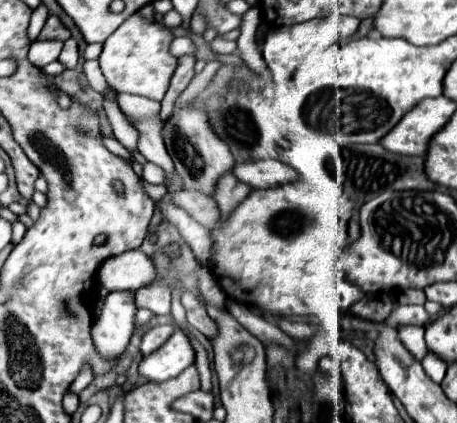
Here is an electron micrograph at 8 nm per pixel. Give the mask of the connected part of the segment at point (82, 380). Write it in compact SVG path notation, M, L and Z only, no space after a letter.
M85 364L81 373L76 377L75 381L70 385L69 390L75 394L80 394L93 380L94 375L89 367Z

